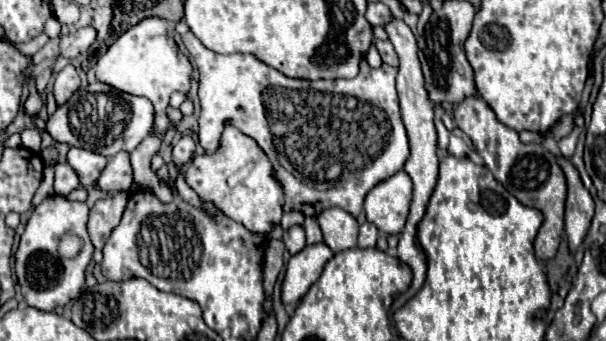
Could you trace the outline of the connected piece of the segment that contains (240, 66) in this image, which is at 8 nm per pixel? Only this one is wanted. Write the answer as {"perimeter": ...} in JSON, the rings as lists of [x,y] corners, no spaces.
{"perimeter":[[[186,32],[182,36],[182,42],[200,70],[200,146],[206,152],[214,152],[218,148],[224,124],[234,124],[244,134],[252,136],[272,160],[274,172],[284,186],[286,212],[300,210],[304,216],[318,216],[322,210],[338,206],[358,218],[370,188],[402,170],[410,150],[406,128],[400,118],[396,68],[390,68],[386,64],[382,64],[380,68],[370,68],[364,60],[356,78],[310,82],[288,78],[272,66],[260,62],[252,54],[216,54],[200,44],[200,40],[192,32]]]}

